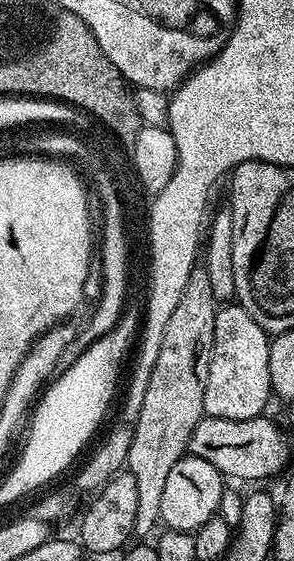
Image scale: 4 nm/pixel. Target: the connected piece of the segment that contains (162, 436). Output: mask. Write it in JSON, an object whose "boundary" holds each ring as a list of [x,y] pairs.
{"boundary":[[[194,266],[175,312],[168,319],[168,325],[164,325],[160,353],[156,353],[154,363],[148,369],[147,375],[150,376],[142,391],[138,420],[132,423],[132,449],[128,449],[125,470],[136,477],[138,504],[135,536],[150,537],[146,535],[155,534],[154,526],[160,523],[160,500],[168,473],[176,461],[187,454],[192,429],[196,429],[196,425],[206,415],[204,389],[208,385],[208,365],[212,357],[218,309],[219,304],[212,293],[205,266]]]}

